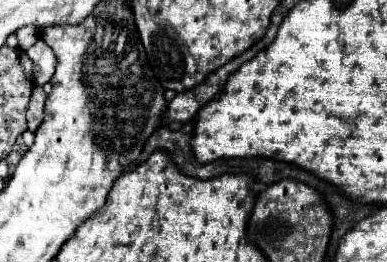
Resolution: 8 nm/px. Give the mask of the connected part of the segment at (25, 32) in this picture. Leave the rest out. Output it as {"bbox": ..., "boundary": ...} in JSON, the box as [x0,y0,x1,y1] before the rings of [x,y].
{"bbox":[16,27,38,51],"boundary":[[[22,27],[16,31],[16,37],[18,37],[18,45],[26,51],[30,45],[34,45],[34,41],[38,39],[38,29],[36,27]]]}

